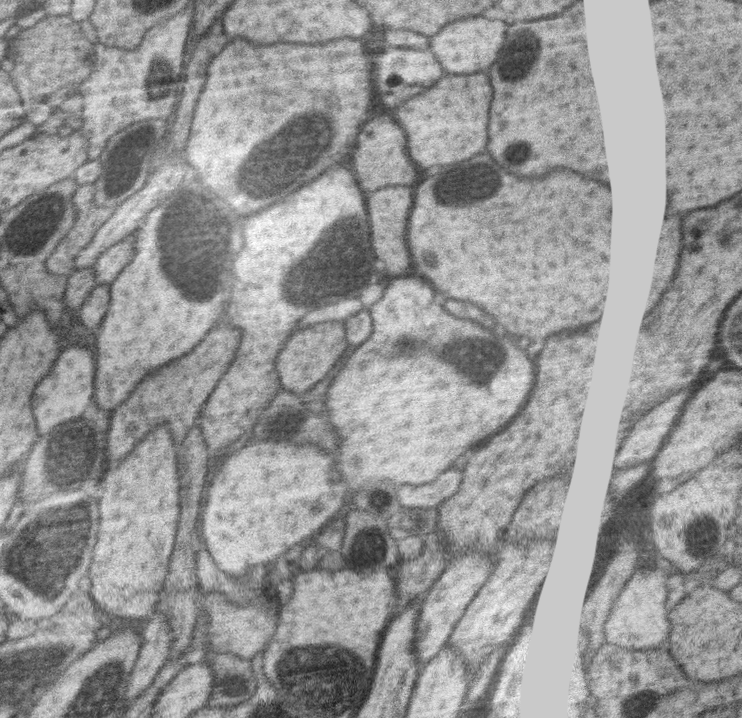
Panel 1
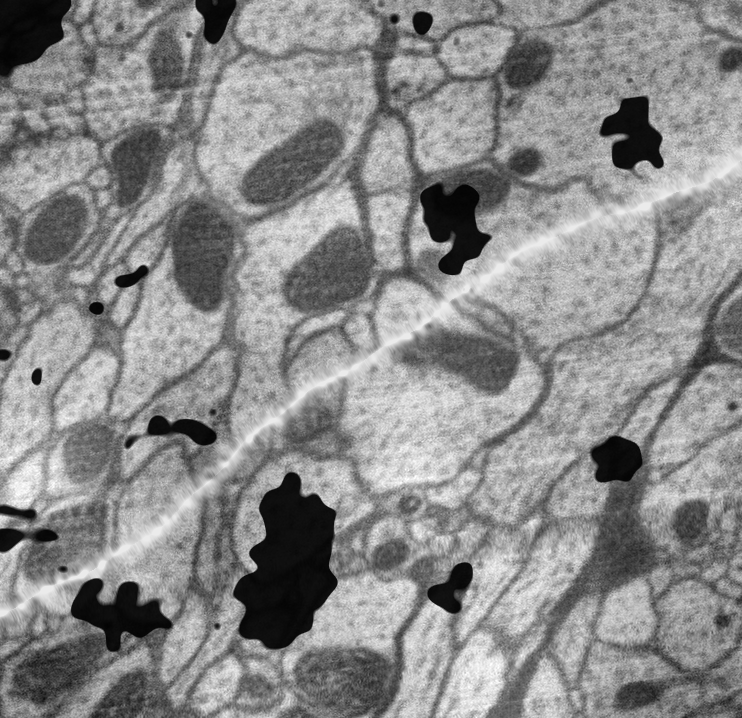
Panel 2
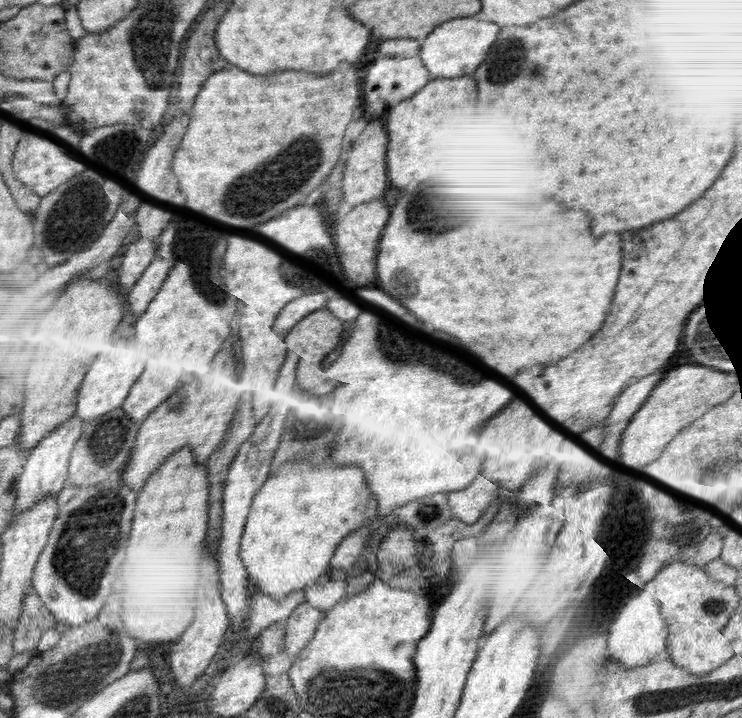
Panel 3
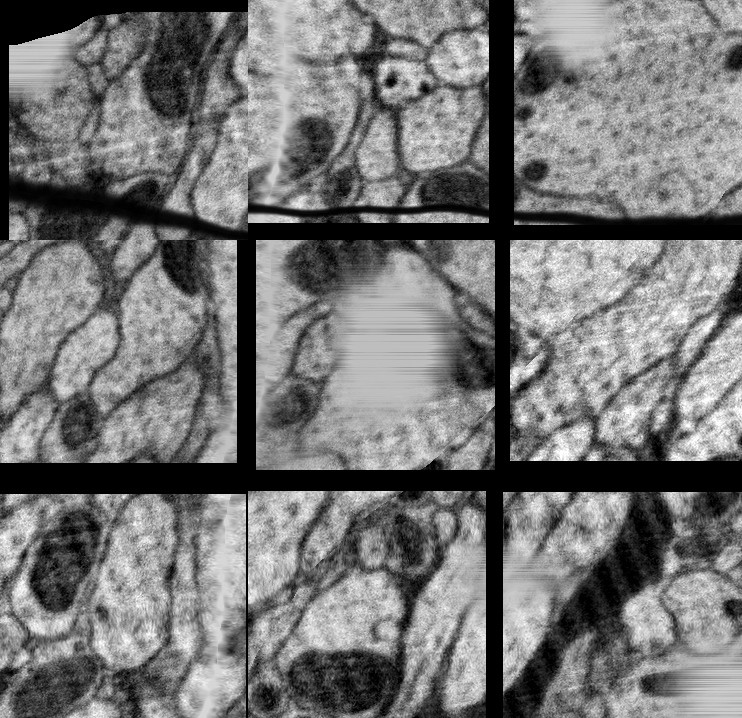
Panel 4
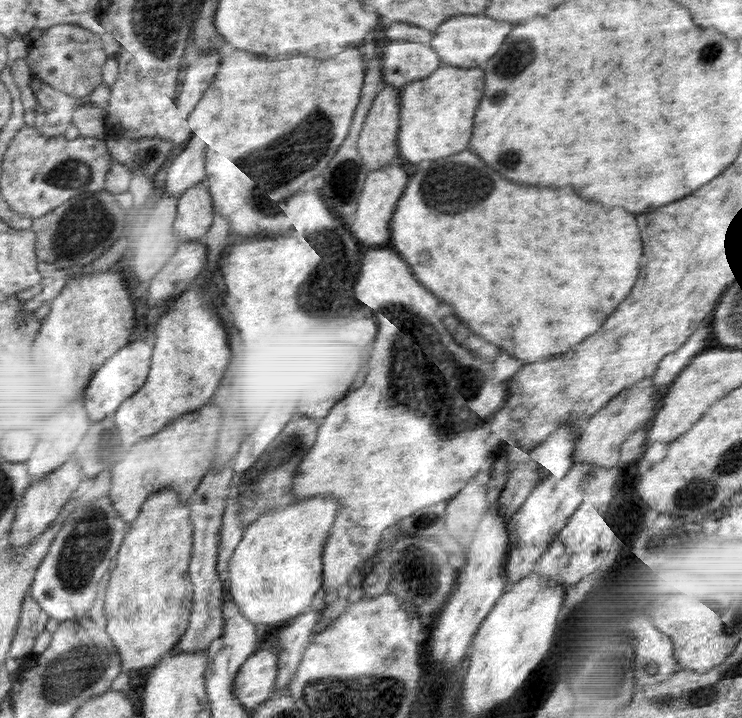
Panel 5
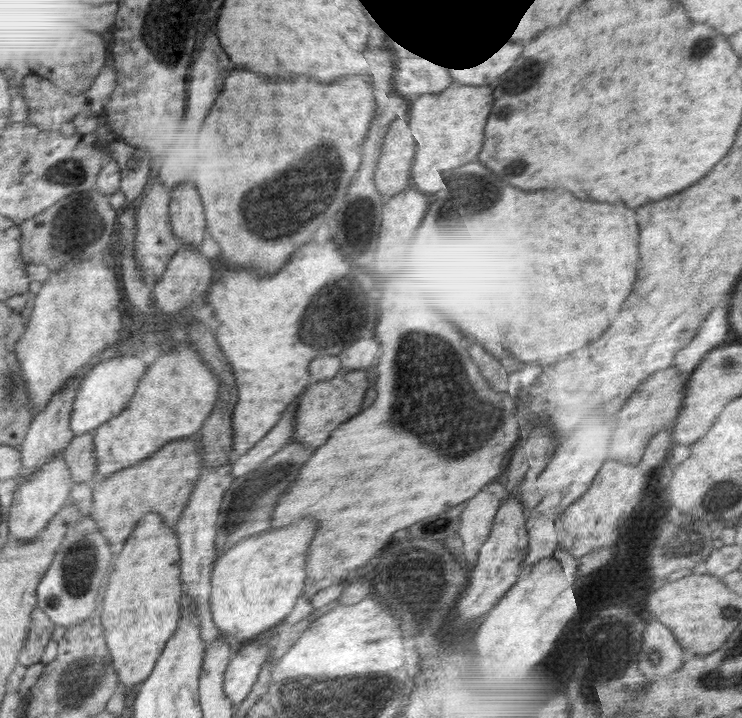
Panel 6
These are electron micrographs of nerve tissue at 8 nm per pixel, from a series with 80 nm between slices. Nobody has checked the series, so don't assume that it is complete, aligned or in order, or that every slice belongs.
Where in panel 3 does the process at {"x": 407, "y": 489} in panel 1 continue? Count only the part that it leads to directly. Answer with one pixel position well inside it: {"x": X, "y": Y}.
{"x": 468, "y": 504}

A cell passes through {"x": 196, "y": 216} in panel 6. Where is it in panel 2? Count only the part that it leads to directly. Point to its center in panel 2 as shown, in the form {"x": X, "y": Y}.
{"x": 148, "y": 250}

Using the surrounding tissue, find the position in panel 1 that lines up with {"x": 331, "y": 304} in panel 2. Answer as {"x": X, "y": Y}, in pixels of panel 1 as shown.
{"x": 328, "y": 300}

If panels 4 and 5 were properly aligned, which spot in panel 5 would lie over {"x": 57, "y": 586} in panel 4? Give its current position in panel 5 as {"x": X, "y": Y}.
{"x": 77, "y": 572}

